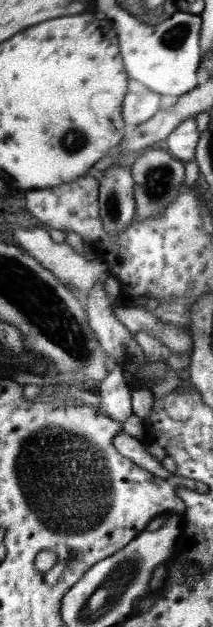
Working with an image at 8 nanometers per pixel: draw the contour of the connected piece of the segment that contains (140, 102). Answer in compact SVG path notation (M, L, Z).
M129 78L127 93L122 103L123 121L128 127L147 121L161 109L161 96L147 89L139 81Z

